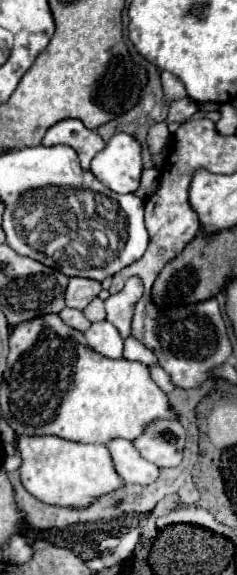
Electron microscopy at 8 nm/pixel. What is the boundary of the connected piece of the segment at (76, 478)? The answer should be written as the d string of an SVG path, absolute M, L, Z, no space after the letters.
M20 436L16 442L20 452L20 478L24 488L54 506L88 506L98 496L120 488L124 482L112 470L112 458L102 444L78 444L58 436Z

